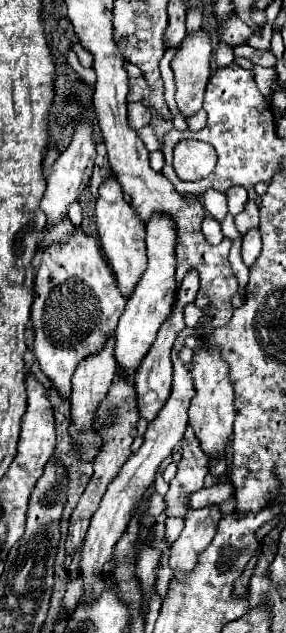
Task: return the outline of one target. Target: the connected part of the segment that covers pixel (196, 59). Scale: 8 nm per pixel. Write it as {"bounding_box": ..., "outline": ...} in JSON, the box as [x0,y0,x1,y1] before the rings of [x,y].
{"bounding_box":[171,30,213,116],"outline":[[[207,30],[191,32],[183,38],[175,58],[171,60],[171,70],[175,72],[175,102],[181,114],[193,116],[203,106],[205,86],[211,76],[213,44]]]}

